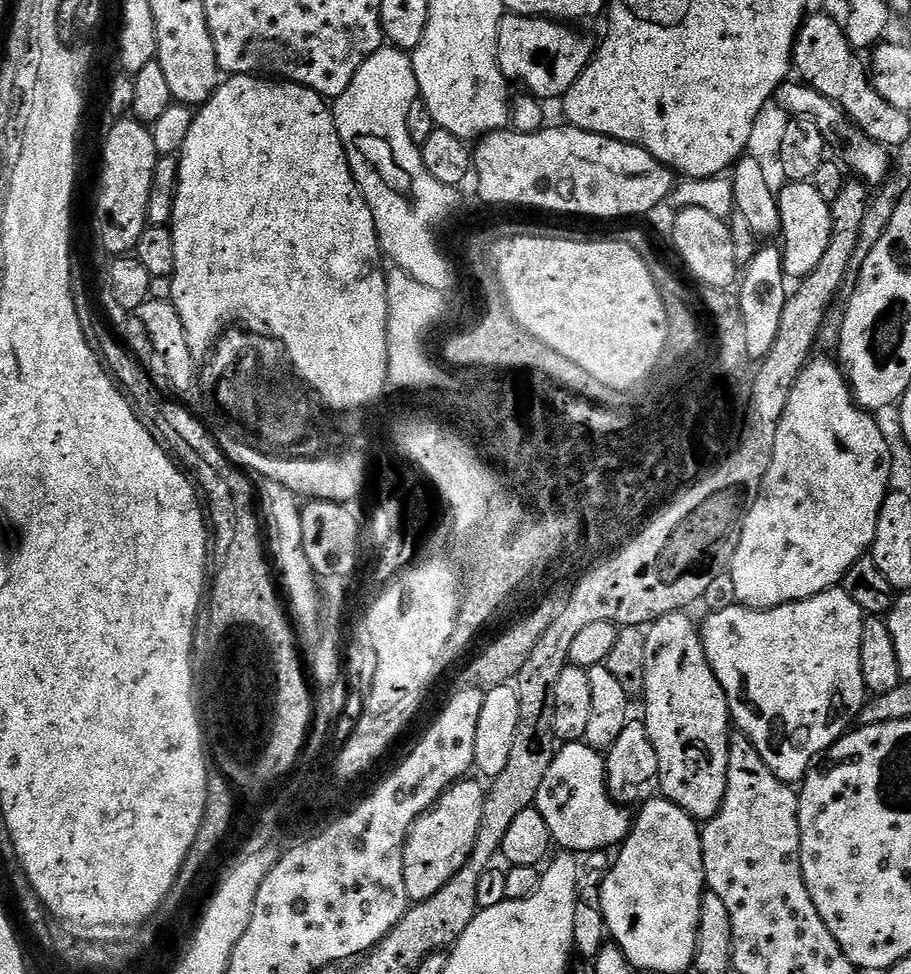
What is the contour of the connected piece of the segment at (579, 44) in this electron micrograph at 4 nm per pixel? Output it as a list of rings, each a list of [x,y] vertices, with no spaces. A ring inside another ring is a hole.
[[[505,14],[496,43],[498,66],[504,77],[512,82],[520,79],[541,102],[564,97],[594,55],[594,44],[572,28],[575,27],[547,18]]]

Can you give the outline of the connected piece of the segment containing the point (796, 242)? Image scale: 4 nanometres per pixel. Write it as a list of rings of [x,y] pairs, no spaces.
[[[802,180],[788,182],[778,193],[780,213],[782,214],[782,255],[784,257],[785,277],[803,278],[818,266],[822,254],[826,254],[826,246],[830,244],[832,233],[832,205],[812,183]]]

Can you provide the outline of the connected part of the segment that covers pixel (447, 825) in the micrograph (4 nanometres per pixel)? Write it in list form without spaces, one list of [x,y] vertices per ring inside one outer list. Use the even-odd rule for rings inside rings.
[[[465,778],[451,784],[448,789],[438,798],[438,802],[426,814],[419,816],[412,824],[412,829],[408,831],[408,841],[404,844],[404,877],[406,878],[406,894],[409,901],[422,902],[426,898],[434,898],[434,894],[438,894],[438,890],[442,890],[442,886],[446,886],[446,882],[450,882],[450,878],[454,878],[454,874],[458,874],[458,870],[462,870],[462,866],[466,866],[466,862],[471,858],[474,850],[474,842],[478,838],[478,830],[482,826],[482,806],[484,805],[485,785],[480,785],[479,779]]]

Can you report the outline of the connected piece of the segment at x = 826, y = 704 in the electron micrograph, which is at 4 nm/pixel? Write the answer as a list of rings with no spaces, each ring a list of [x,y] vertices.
[[[837,586],[793,604],[761,609],[737,606],[708,612],[704,624],[702,620],[700,641],[728,699],[731,723],[750,738],[758,754],[762,754],[762,762],[783,784],[799,785],[810,771],[811,760],[823,757],[839,742],[864,709],[866,689],[860,647],[865,615],[858,602]]]

